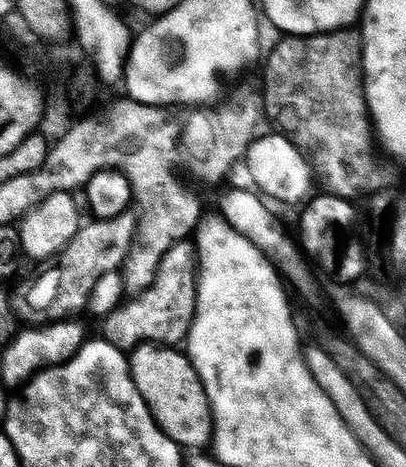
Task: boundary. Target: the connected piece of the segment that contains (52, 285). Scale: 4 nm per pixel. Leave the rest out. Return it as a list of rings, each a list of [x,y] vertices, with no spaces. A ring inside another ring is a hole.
[[[130,212],[111,220],[93,220],[82,225],[75,240],[66,250],[57,255],[53,266],[45,275],[33,282],[35,290],[29,286],[25,302],[37,314],[45,314],[52,306],[61,306],[62,315],[73,316],[76,310],[85,310],[90,305],[95,286],[103,276],[116,274],[128,260],[129,250],[138,237],[138,215]]]

